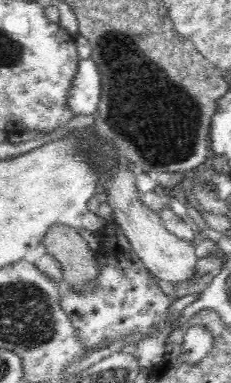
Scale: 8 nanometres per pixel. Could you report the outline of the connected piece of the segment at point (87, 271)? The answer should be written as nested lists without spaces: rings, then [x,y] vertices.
[[[63,225],[53,226],[45,234],[42,245],[61,264],[65,289],[89,294],[99,287],[103,269],[97,266],[98,253],[89,248],[77,230]]]

